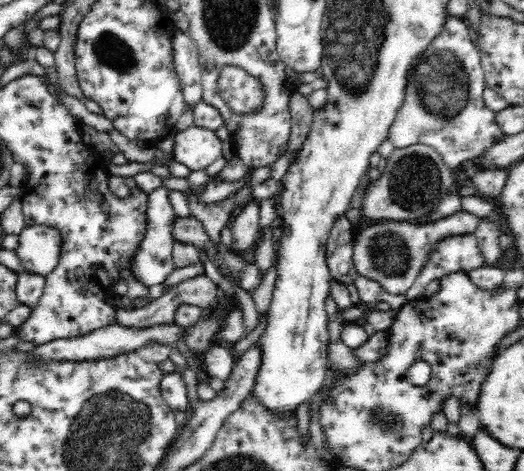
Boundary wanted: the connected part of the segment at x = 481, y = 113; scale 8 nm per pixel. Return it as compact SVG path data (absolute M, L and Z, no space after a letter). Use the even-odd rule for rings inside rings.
M448 16L438 36L430 40L422 57L417 61L418 64L414 64L410 71L407 87L404 88L404 100L388 130L387 138L395 148L425 144L434 148L449 168L453 169L464 164L466 160L472 160L484 154L506 136L496 122L495 112L490 110L484 102L483 90L487 87L487 83L482 61L474 41L474 34L468 28L467 22L464 23L463 18Z

